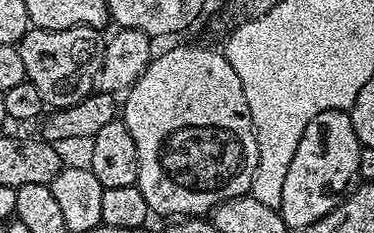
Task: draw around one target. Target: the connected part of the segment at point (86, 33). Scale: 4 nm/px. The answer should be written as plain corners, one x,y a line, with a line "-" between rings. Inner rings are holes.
88,26
77,28
65,28
64,30
36,30
28,29
27,35
17,43
21,52
21,60
25,63
27,81
41,92
44,103
51,108
62,108
72,106
80,102
82,98
88,98
95,90
95,81
99,75
99,69
103,63
104,39
100,31

